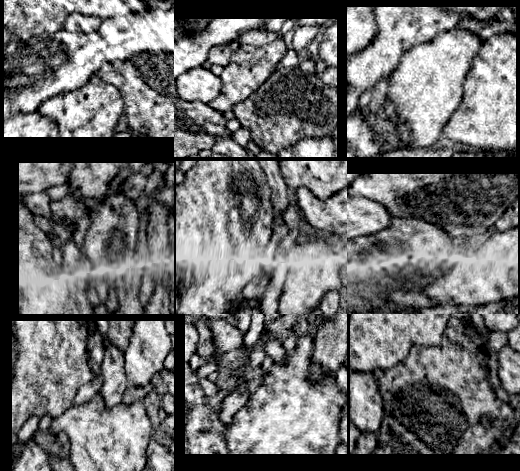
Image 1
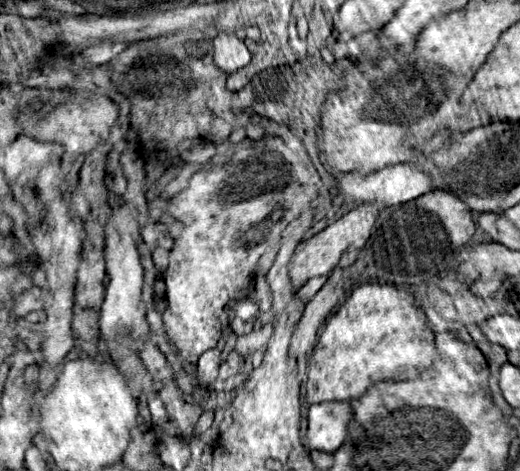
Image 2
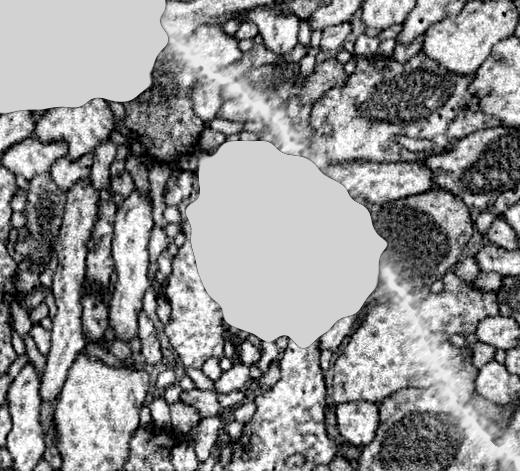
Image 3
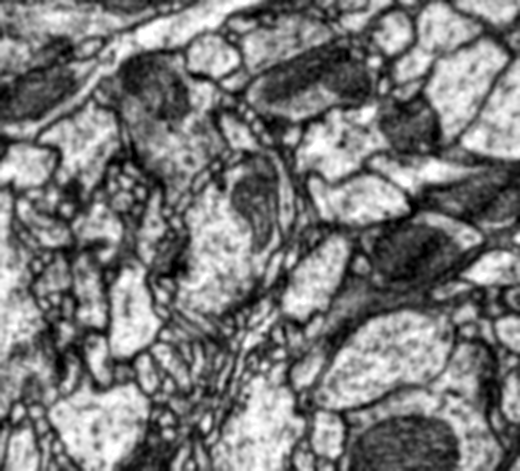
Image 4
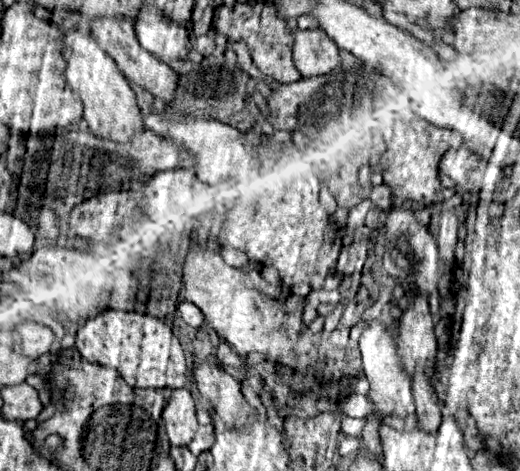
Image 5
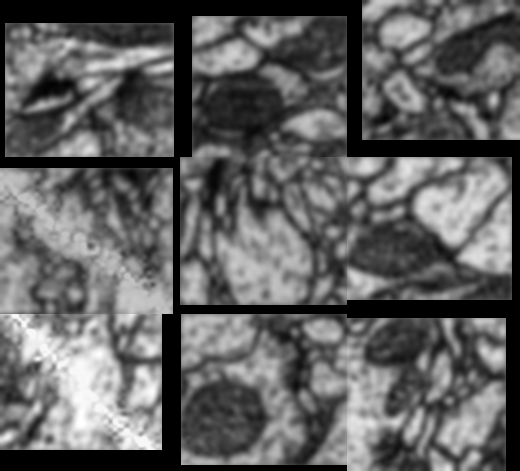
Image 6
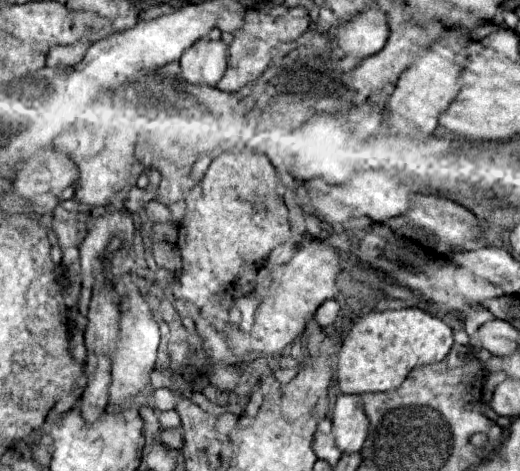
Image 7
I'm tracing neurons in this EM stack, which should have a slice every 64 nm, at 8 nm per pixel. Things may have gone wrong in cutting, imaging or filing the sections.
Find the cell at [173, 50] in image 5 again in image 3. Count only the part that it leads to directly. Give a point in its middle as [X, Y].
[394, 1]

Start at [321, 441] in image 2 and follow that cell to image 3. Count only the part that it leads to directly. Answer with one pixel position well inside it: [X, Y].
[358, 422]

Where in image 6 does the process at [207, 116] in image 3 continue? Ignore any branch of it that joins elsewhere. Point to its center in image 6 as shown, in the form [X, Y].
[400, 85]

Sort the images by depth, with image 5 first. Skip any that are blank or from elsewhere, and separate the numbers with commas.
5, 7, 1, 4, 6, 2, 3

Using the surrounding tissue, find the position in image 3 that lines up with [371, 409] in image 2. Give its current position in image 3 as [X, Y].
[391, 409]

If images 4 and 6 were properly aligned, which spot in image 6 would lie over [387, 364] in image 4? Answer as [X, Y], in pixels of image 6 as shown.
[209, 333]

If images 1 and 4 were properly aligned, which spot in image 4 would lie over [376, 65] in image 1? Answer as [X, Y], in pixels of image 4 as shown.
[407, 74]

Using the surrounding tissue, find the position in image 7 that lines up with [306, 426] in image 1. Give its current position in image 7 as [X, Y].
[286, 444]

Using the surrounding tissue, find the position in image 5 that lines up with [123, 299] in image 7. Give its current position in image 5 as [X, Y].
[395, 304]

